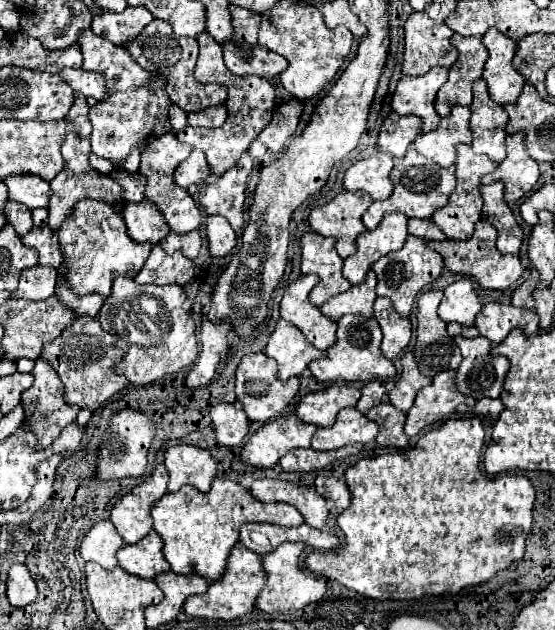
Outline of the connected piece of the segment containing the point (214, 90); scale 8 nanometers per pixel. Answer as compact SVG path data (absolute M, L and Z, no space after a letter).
M153 19L133 41L127 41L123 45L131 57L145 69L153 69L165 77L169 77L169 85L167 85L167 95L171 99L171 103L179 105L183 111L191 113L191 111L201 111L213 105L223 105L227 99L227 89L211 83L199 83L193 75L195 71L195 63L197 63L197 55L199 55L199 45L195 39L189 37L177 37L171 29L171 25L167 21L159 21Z

